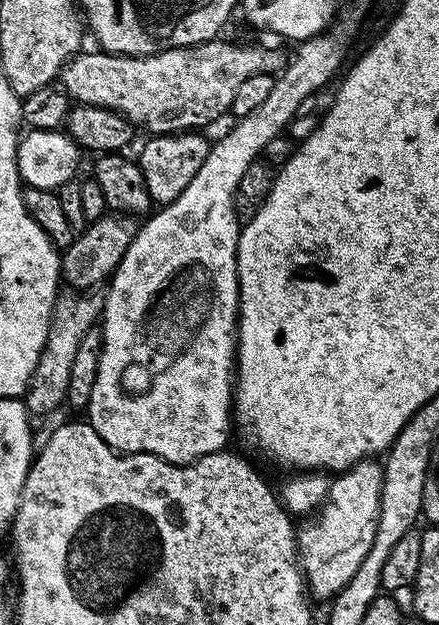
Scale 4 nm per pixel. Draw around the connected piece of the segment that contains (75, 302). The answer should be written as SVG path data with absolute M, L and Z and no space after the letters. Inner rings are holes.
M64 289L57 294L46 333L46 345L42 349L42 357L22 396L29 416L55 415L61 410L60 406L62 408L65 406L70 389L70 368L74 357L78 354L78 349L88 330L101 322L104 310L103 298L84 299L84 295L85 292L80 289Z

